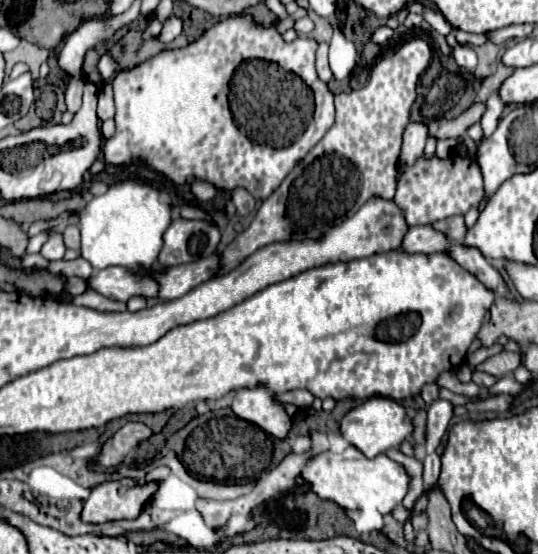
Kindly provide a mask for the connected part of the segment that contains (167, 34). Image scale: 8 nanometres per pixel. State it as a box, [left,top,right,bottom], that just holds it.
[158,16,182,42]

